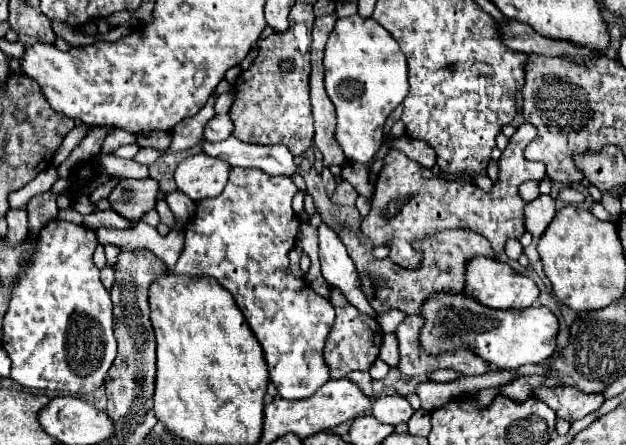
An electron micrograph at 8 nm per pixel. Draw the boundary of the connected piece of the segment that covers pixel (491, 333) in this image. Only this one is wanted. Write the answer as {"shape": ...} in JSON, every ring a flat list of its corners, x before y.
{"shape":[[443,291,443,293,433,293,423,303,421,317,425,319,425,327,421,329,419,339,431,355,465,347,465,349,471,349,473,353,477,353,481,359,485,359,489,365,493,365,497,369,517,369,517,367,527,365,527,363,543,363,545,359,549,359,555,353,555,347,557,347,555,339,557,339,557,331,559,331,559,321,543,305,535,305,535,307,529,307,529,309,495,311,495,309,481,305,473,297,467,297,465,293,445,293]]}

